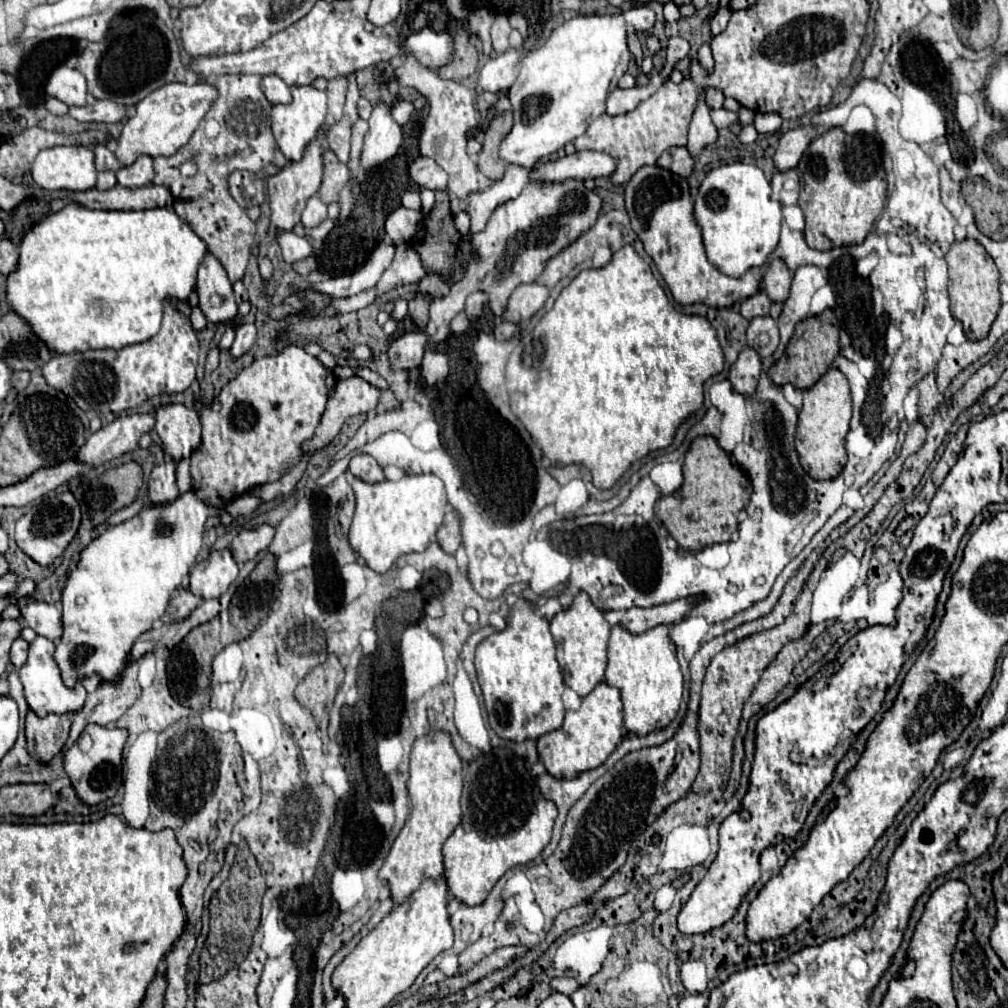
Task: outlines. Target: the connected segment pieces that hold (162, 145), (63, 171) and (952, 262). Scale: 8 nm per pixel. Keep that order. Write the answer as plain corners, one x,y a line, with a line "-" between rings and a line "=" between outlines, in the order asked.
167,84
151,92
135,108
135,114
123,126
123,132
117,140
115,156
121,166
131,166
139,156
171,156
181,146
185,146
191,134
197,130
201,118
211,108
211,102
217,98
217,90
209,84
=
55,146
41,150
31,176
45,190
91,190
97,180
93,152
83,146
=
975,240
955,242
945,256
949,264
949,300
951,300
951,314
963,324
965,336
969,340
983,340
995,322
995,316
1001,308
1001,294
999,294
999,272
991,256
985,252
981,244

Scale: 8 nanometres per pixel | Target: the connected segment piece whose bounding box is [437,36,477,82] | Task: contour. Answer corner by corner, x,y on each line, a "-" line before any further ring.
455,36
455,60
447,68
437,68
439,78
445,80
463,80
477,70
477,50
469,44
467,36

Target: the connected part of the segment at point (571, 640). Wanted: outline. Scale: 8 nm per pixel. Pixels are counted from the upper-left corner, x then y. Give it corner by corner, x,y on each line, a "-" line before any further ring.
581,592
571,608
563,610
551,620
551,634
557,646
557,662
563,672
563,682
567,688
575,690
581,698
589,696
597,684
605,680
607,668
607,642
609,642
611,626
605,622
603,612
593,606
589,596

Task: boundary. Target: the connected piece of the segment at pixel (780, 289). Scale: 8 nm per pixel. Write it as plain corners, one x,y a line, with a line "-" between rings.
783,260
771,262
769,270
763,276
763,292
769,296
771,302
783,304
787,300
787,292
791,288
791,272
783,264

